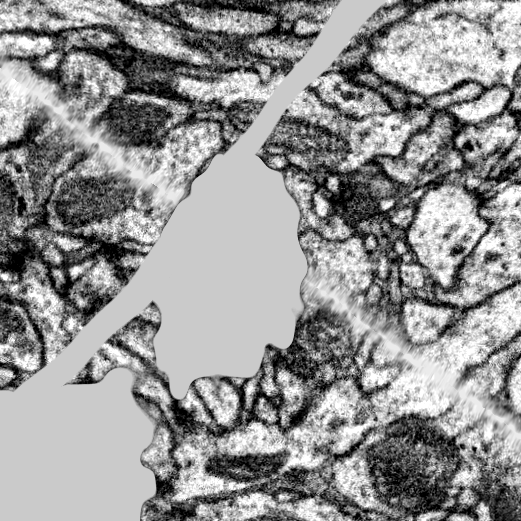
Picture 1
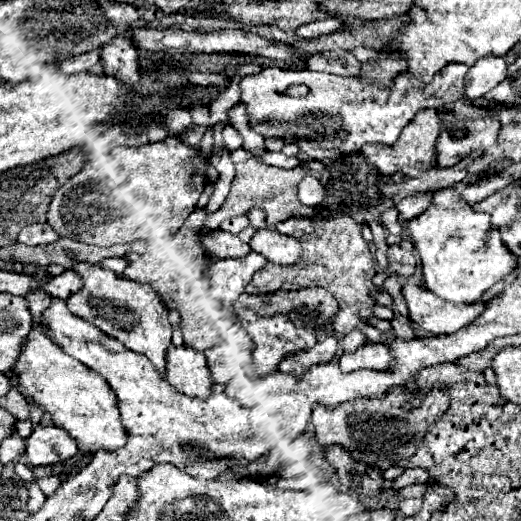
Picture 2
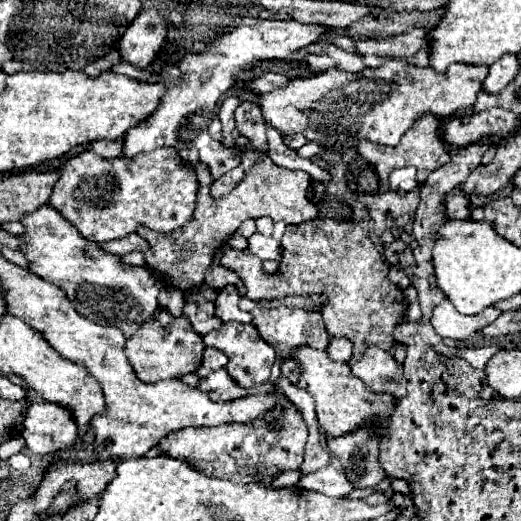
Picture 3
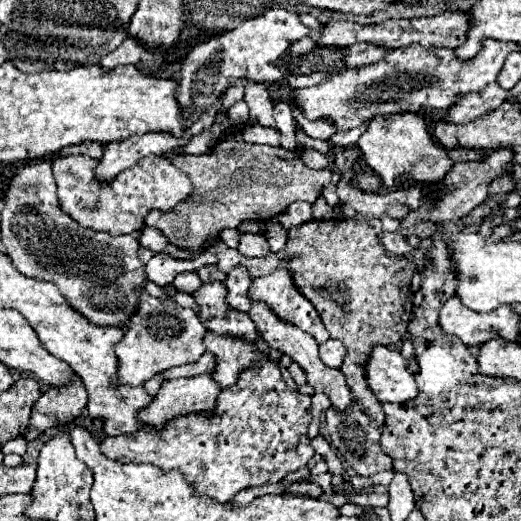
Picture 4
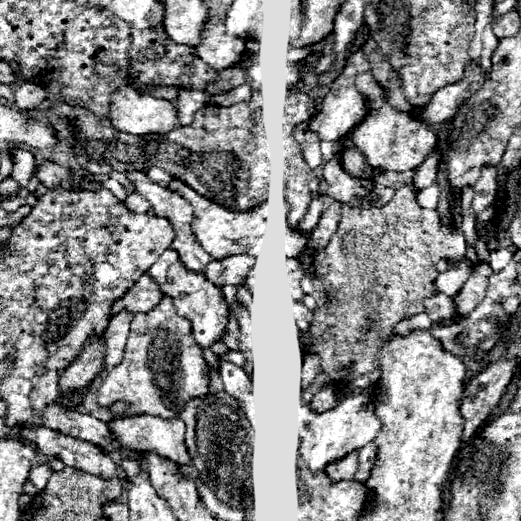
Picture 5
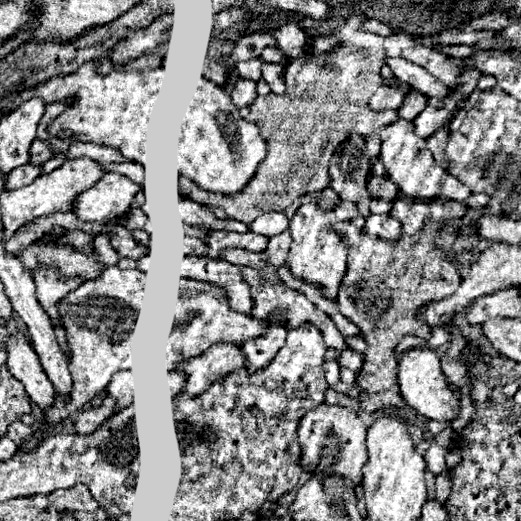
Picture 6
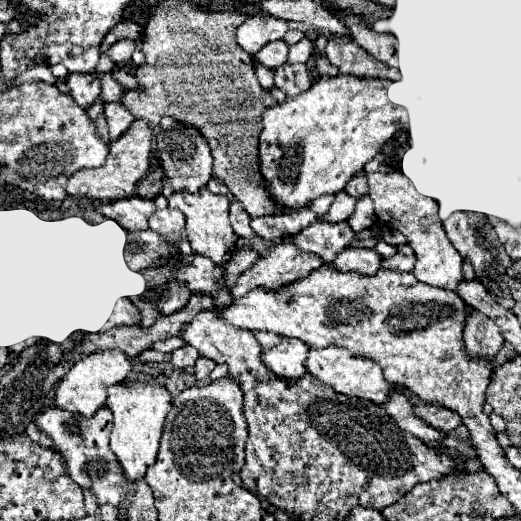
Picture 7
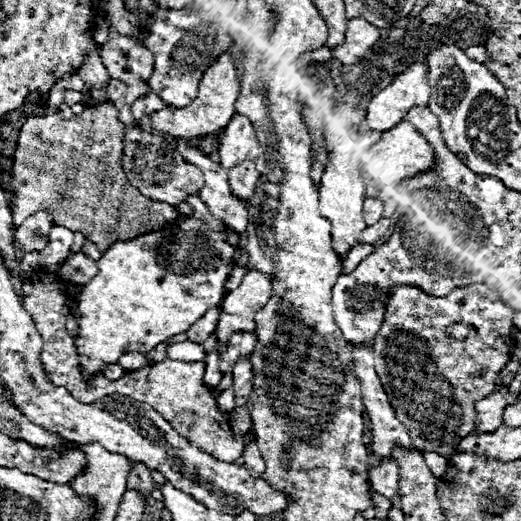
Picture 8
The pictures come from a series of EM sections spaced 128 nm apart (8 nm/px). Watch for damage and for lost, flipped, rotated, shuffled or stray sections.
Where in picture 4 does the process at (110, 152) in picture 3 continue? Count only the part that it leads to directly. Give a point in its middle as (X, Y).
(92, 150)

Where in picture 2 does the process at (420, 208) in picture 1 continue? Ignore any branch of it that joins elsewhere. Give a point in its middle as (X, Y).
(462, 257)

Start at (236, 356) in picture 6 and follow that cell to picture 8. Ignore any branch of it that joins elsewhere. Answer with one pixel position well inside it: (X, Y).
(387, 431)

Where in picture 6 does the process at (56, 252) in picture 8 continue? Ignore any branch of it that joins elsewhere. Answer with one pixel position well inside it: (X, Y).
(274, 75)

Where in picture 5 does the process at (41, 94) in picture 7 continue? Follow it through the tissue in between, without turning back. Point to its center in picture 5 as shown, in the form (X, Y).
(420, 1)

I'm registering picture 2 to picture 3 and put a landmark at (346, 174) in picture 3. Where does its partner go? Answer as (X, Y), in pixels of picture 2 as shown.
(342, 168)

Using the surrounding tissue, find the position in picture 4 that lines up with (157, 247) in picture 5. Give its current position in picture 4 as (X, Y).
(264, 345)

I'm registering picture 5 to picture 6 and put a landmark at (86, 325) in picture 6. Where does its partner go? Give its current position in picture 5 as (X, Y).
(158, 411)

